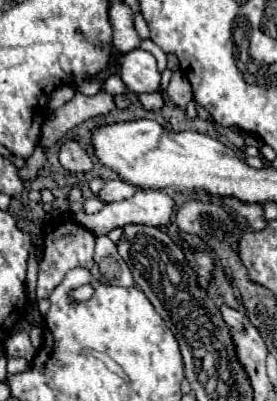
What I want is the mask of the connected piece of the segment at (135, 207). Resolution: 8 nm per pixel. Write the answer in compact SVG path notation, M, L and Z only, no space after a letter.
M137 190L131 198L119 200L119 202L107 202L103 206L101 212L89 216L85 212L73 214L73 220L79 222L81 226L85 226L87 230L91 230L95 236L99 234L107 234L111 228L115 226L127 226L127 224L147 224L147 226L157 226L157 228L167 228L171 224L171 216L173 216L173 208L175 208L175 200L165 192L165 190Z

